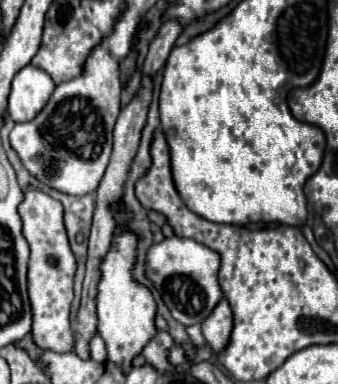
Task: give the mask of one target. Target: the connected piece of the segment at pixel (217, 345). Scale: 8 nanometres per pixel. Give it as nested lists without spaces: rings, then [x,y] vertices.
[[[221,299],[213,315],[209,315],[209,319],[205,319],[201,327],[203,327],[203,337],[207,339],[213,353],[223,353],[225,347],[229,345],[231,331],[233,331],[233,311],[229,303]]]

